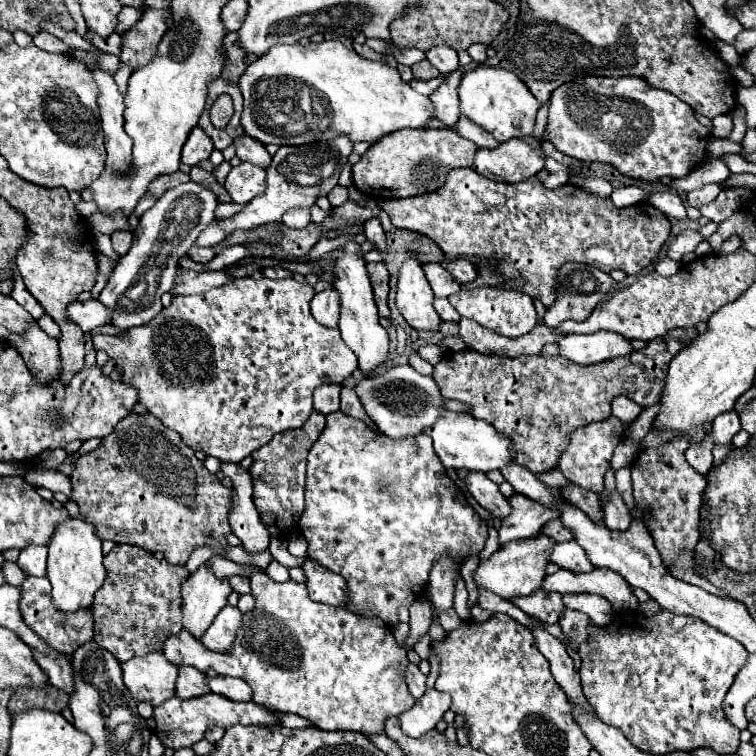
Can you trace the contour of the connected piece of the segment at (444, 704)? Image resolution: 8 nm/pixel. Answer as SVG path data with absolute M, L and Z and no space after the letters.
M429 688L411 710L403 712L399 716L401 728L407 736L419 738L433 730L437 722L443 718L443 714L451 706L451 696L447 692L437 692L435 688Z

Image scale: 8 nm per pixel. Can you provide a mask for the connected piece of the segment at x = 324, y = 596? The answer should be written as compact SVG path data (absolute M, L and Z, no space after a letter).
M305 560L303 572L307 576L307 590L313 602L329 604L329 606L345 606L347 602L347 586L339 574L329 572L317 562Z

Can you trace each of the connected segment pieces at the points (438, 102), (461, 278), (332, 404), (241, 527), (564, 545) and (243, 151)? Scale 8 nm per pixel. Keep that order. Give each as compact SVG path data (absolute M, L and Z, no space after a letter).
M461 70L447 74L447 78L441 82L441 86L431 94L431 100L435 104L435 118L439 118L447 128L453 128L459 120L457 86L461 82L461 76L463 76Z
M451 260L451 262L441 262L441 266L451 274L451 278L459 284L473 282L477 278L477 270L469 260Z
M337 384L319 386L313 394L313 408L317 412L321 412L323 416L337 412L339 410L339 390L341 390L341 386L337 386Z
M221 464L221 472L233 482L233 502L229 510L231 532L241 540L241 546L249 554L265 552L269 548L269 532L261 522L253 504L251 474L239 464Z
M561 542L555 546L551 562L555 562L561 568L567 568L571 572L591 572L593 564L585 556L585 550L575 542Z
M239 136L235 138L235 148L237 148L237 156L243 160L243 162L249 162L249 164L255 164L259 168L267 168L271 164L271 156L269 152L265 150L265 146L249 136Z

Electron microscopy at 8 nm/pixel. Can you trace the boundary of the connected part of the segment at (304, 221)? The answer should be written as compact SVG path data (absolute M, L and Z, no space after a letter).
M295 208L295 210L289 210L283 220L281 220L285 226L289 228L305 228L311 218L309 218L309 208Z

